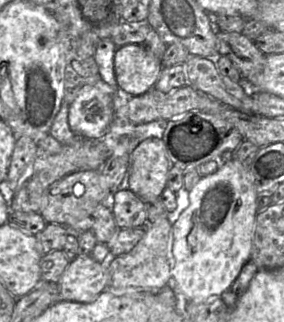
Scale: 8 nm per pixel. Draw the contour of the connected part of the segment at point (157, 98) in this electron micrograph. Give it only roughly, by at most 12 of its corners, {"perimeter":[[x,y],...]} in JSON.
{"perimeter":[[189,84],[131,97],[132,124],[169,121],[199,110]]}

